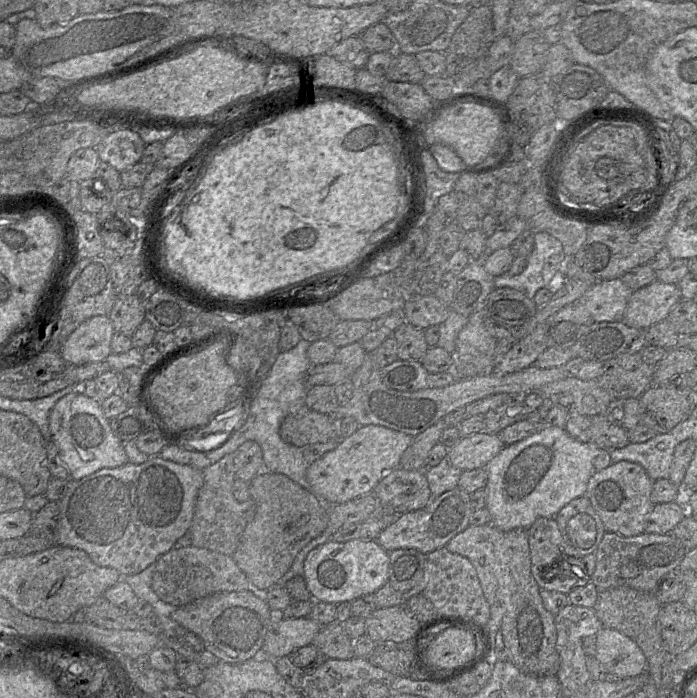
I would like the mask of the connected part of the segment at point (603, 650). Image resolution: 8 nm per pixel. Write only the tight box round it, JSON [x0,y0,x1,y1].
[595,627,646,679]

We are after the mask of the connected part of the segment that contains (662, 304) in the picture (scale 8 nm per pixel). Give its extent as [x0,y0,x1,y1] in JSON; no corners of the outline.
[621,279,681,330]

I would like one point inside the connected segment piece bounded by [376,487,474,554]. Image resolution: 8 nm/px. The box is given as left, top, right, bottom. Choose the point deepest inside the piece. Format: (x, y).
(432, 527)

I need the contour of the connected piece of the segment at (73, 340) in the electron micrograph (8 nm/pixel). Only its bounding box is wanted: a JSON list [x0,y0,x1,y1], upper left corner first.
[60,316,114,365]

